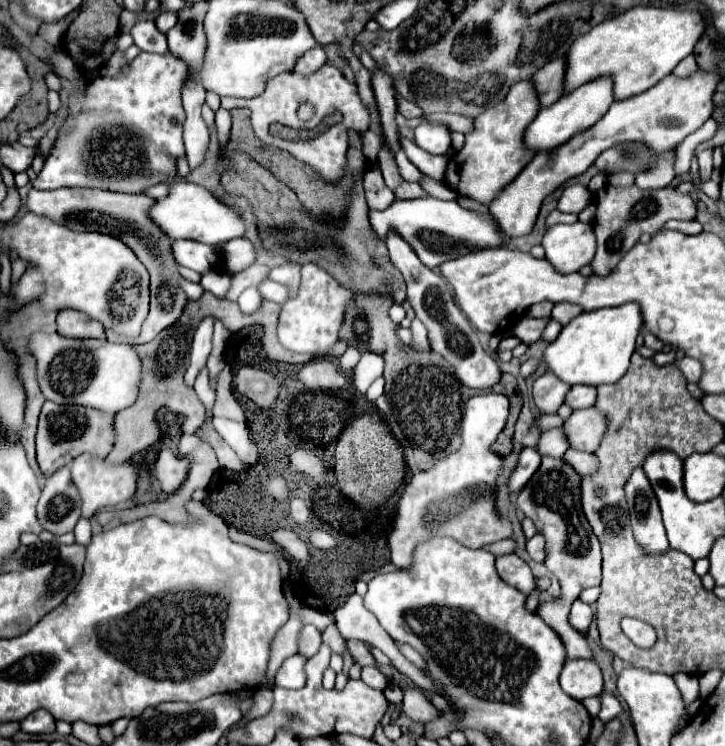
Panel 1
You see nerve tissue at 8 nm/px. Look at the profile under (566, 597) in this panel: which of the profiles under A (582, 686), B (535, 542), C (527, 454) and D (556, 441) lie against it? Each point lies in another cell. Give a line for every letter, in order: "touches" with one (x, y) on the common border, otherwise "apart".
A: touches (579, 658)
B: touches (544, 545)
C: touches (530, 477)
D: touches (551, 456)

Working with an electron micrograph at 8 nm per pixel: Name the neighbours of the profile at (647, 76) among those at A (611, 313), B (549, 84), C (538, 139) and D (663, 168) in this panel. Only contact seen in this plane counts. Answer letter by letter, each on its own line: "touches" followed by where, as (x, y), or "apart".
A: apart
B: touches (563, 75)
C: touches (595, 80)
D: apart

